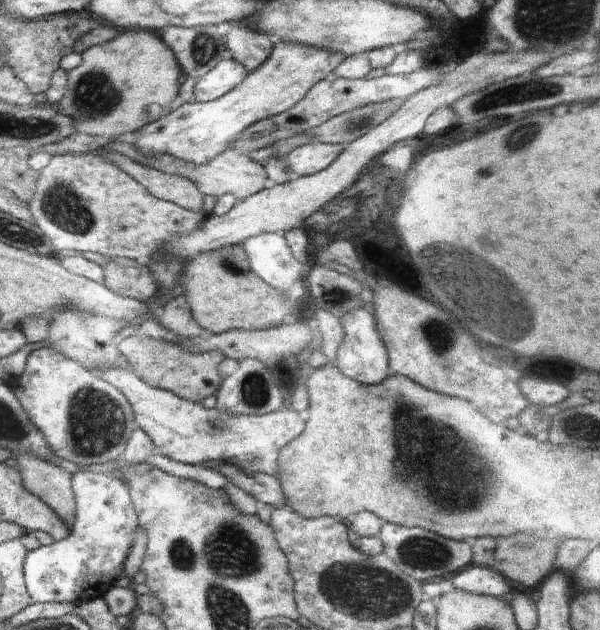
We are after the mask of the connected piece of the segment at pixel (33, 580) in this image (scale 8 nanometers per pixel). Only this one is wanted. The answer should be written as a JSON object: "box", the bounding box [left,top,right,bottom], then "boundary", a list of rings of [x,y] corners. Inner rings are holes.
{"box":[23,470,139,602],"boundary":[[[76,470],[71,474],[71,483],[75,496],[75,521],[71,527],[71,535],[51,545],[40,545],[39,548],[28,551],[23,562],[23,579],[31,602],[82,602],[98,597],[108,590],[108,582],[116,578],[118,570],[122,570],[124,560],[130,552],[130,546],[135,539],[135,531],[139,526],[135,506],[128,485],[117,472],[92,472]]]}

